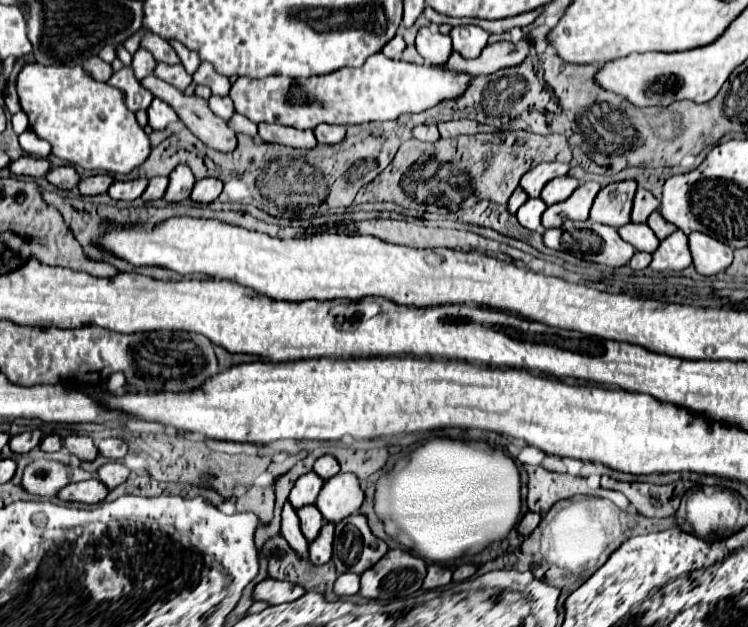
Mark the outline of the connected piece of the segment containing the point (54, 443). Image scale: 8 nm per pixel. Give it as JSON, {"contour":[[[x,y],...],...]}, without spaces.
{"contour":[[[56,433],[46,435],[46,437],[42,439],[42,443],[40,443],[40,449],[46,451],[46,453],[54,453],[54,451],[58,451],[60,447],[62,447],[62,439],[60,439]]]}

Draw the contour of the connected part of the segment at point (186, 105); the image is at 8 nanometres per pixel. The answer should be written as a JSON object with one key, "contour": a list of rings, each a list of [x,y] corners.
{"contour":[[[148,75],[144,79],[140,79],[140,83],[158,99],[166,101],[176,113],[178,117],[184,121],[184,125],[208,147],[228,153],[236,149],[236,133],[220,119],[216,117],[210,107],[208,101],[198,97],[198,95],[184,95],[182,91],[178,91],[176,87],[168,85],[166,81],[160,81],[154,75]]]}

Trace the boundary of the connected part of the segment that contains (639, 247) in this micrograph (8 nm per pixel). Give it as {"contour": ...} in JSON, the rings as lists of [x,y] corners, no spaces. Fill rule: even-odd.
{"contour":[[[628,223],[624,227],[620,227],[620,237],[624,241],[628,241],[630,245],[634,245],[636,251],[646,251],[646,253],[654,253],[660,245],[660,241],[654,237],[652,229],[646,223]]]}

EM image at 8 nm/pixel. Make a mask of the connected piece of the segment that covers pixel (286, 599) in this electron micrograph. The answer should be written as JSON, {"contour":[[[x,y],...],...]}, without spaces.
{"contour":[[[266,579],[256,585],[254,597],[256,601],[266,601],[268,605],[280,605],[296,601],[304,595],[304,587],[290,583],[290,581],[278,581],[278,579]]]}

